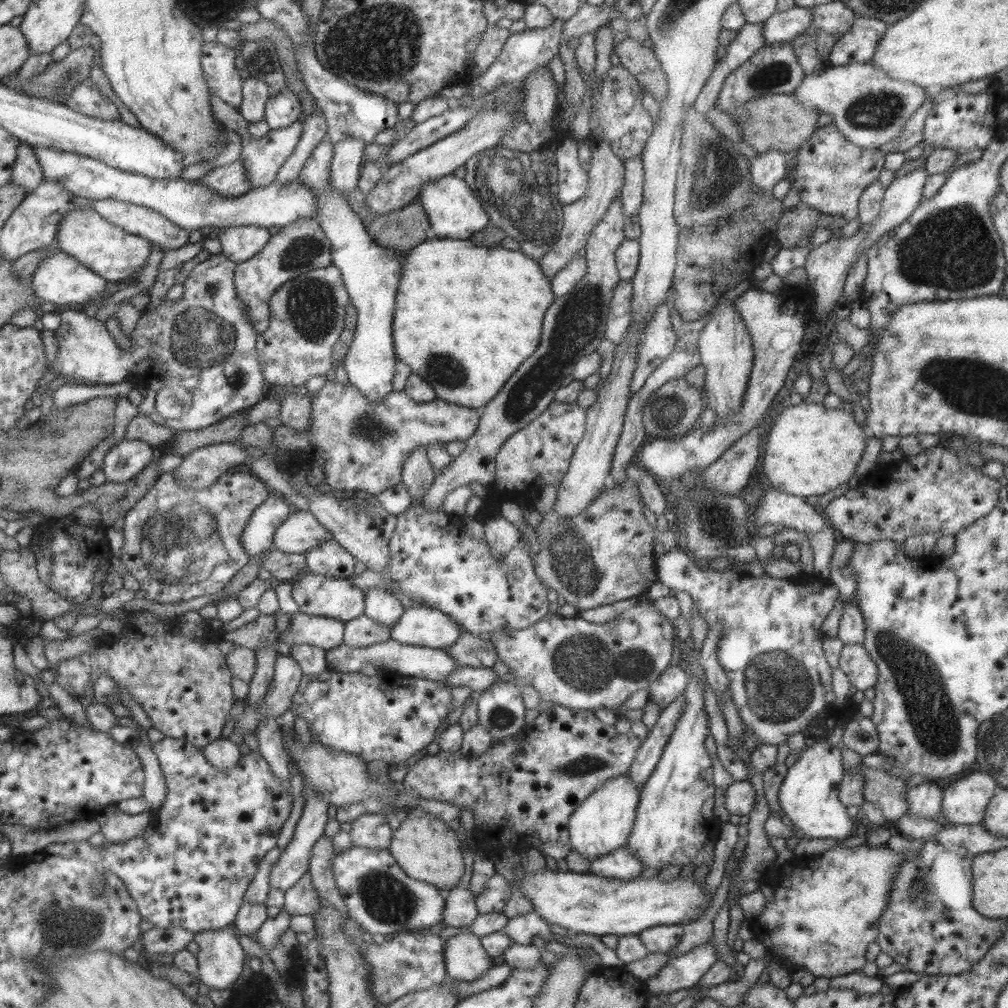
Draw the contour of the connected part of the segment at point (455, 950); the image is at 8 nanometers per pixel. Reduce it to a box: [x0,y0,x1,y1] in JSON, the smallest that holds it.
[443,933,491,982]

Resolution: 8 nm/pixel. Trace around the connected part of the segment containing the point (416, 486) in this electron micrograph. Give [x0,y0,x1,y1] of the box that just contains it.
[400,447,434,497]

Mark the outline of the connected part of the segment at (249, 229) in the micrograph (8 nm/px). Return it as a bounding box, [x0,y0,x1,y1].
[208,225,270,263]

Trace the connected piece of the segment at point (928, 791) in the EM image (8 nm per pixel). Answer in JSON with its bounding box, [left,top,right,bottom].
[905,780,942,819]

